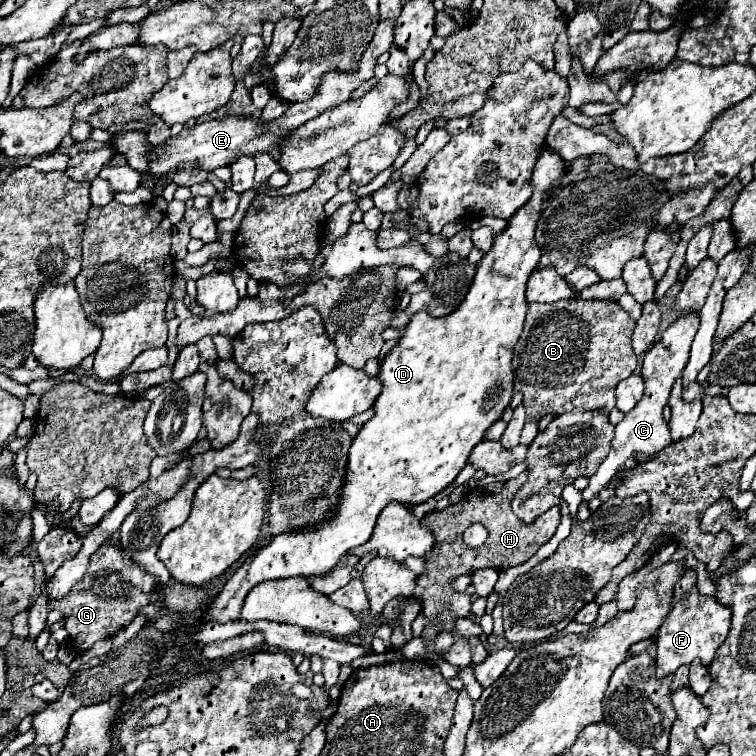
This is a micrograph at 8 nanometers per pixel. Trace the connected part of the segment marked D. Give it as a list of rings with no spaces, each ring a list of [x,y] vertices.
[[[540,148],[540,156],[530,180],[532,196],[508,220],[506,230],[494,238],[494,246],[480,260],[472,288],[468,290],[464,304],[446,318],[432,318],[426,312],[418,312],[404,328],[404,334],[400,336],[398,344],[380,362],[380,372],[376,378],[382,384],[382,392],[372,406],[374,416],[360,428],[360,432],[352,440],[352,446],[348,450],[344,484],[340,488],[340,496],[334,508],[328,512],[324,520],[292,532],[278,534],[270,542],[260,546],[252,556],[248,556],[244,564],[230,576],[224,588],[214,596],[212,604],[204,612],[202,622],[238,620],[248,590],[252,590],[256,584],[264,580],[274,580],[280,576],[288,578],[292,574],[302,574],[304,578],[330,574],[330,570],[338,564],[340,556],[370,540],[378,514],[390,502],[416,506],[430,500],[454,482],[454,478],[466,466],[472,448],[482,440],[484,432],[502,416],[504,408],[510,404],[514,386],[510,360],[514,356],[514,346],[522,334],[524,316],[528,310],[524,296],[526,282],[540,260],[540,248],[534,240],[536,220],[540,216],[546,192],[552,190],[554,182],[560,180],[564,172],[566,162],[562,162],[560,156],[556,156],[556,152]]]

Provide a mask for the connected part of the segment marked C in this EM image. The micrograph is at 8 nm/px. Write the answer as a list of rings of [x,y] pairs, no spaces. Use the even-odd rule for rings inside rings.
[[[686,314],[680,316],[668,330],[664,330],[662,340],[658,344],[654,344],[642,362],[642,378],[644,378],[644,396],[642,400],[622,418],[622,422],[616,426],[614,430],[614,440],[612,440],[612,448],[610,454],[604,458],[604,462],[600,464],[600,468],[596,470],[594,476],[590,476],[588,480],[588,488],[582,490],[582,502],[590,502],[602,488],[606,488],[610,484],[610,480],[614,478],[614,474],[622,468],[622,464],[632,458],[634,454],[642,454],[642,456],[652,456],[658,454],[660,450],[664,450],[671,442],[671,435],[667,422],[662,418],[662,408],[668,404],[668,396],[672,390],[674,380],[680,376],[682,368],[688,362],[688,352],[690,352],[690,344],[694,340],[698,328],[698,316],[696,314]]]

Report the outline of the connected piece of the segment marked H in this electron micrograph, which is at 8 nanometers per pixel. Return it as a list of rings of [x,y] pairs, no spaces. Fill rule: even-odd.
[[[523,472],[516,478],[508,480],[499,495],[490,494],[486,490],[470,488],[458,504],[450,504],[446,510],[434,510],[422,518],[422,524],[436,536],[436,552],[428,556],[426,570],[418,574],[416,588],[414,588],[414,598],[418,598],[424,604],[424,612],[432,616],[440,604],[452,604],[458,616],[466,616],[471,610],[471,599],[456,598],[456,592],[448,588],[448,578],[460,576],[460,574],[472,574],[478,568],[496,568],[496,570],[506,570],[510,566],[526,562],[544,542],[548,542],[558,524],[560,524],[560,508],[552,506],[550,510],[544,512],[544,516],[538,516],[532,524],[524,524],[518,516],[512,512],[511,502],[514,494],[526,483],[528,473]],[[480,522],[488,530],[488,540],[480,548],[468,548],[462,544],[462,532],[472,524]]]

